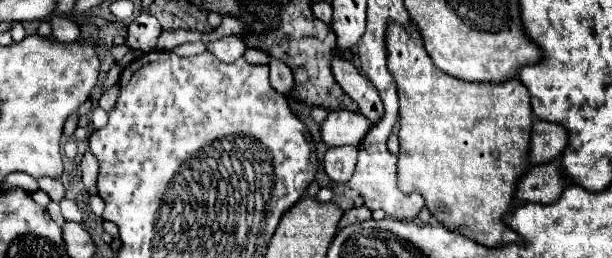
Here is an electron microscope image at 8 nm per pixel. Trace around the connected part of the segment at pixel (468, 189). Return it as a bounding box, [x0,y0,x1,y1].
[386,22,532,238]

